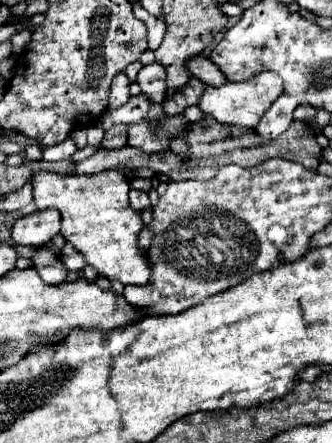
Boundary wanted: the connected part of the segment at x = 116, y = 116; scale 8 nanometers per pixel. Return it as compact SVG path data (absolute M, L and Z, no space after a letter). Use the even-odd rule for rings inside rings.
M137 96L137 98L129 98L129 102L121 108L115 108L115 110L107 110L99 124L103 130L109 130L111 126L115 124L131 124L135 120L143 120L147 118L147 108L149 108L149 100L143 98L143 96Z

